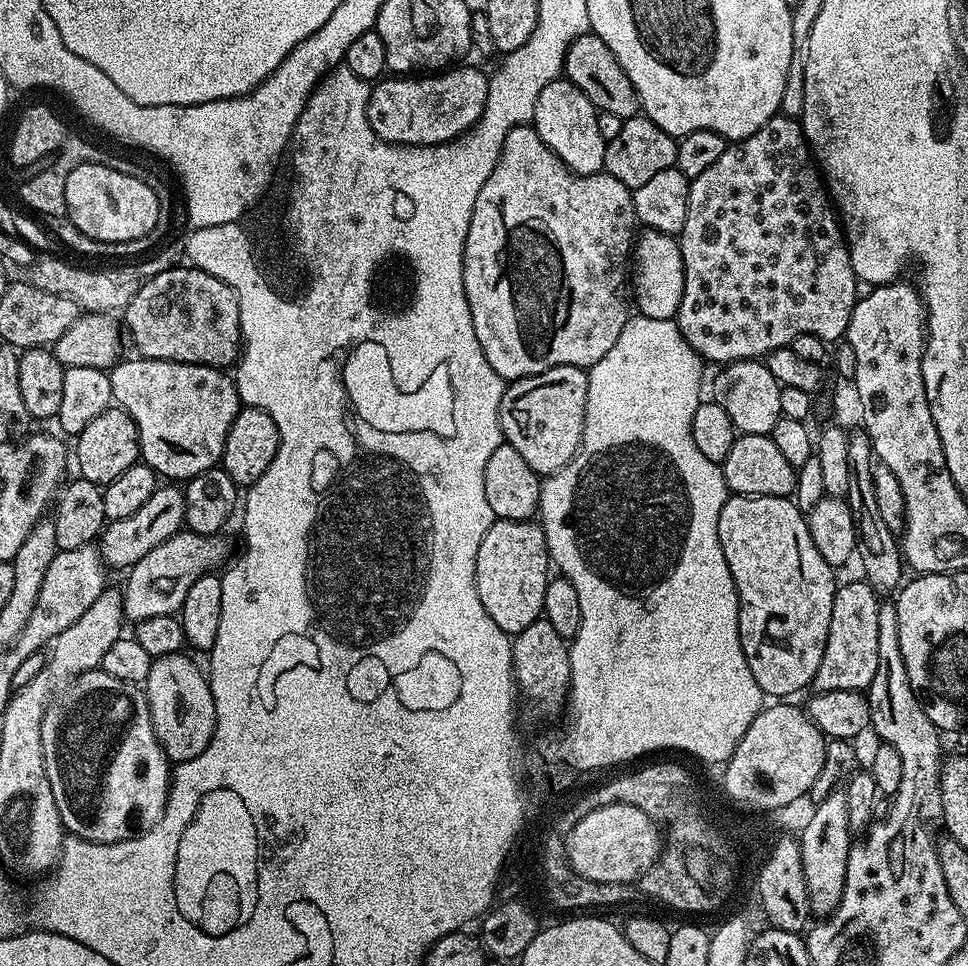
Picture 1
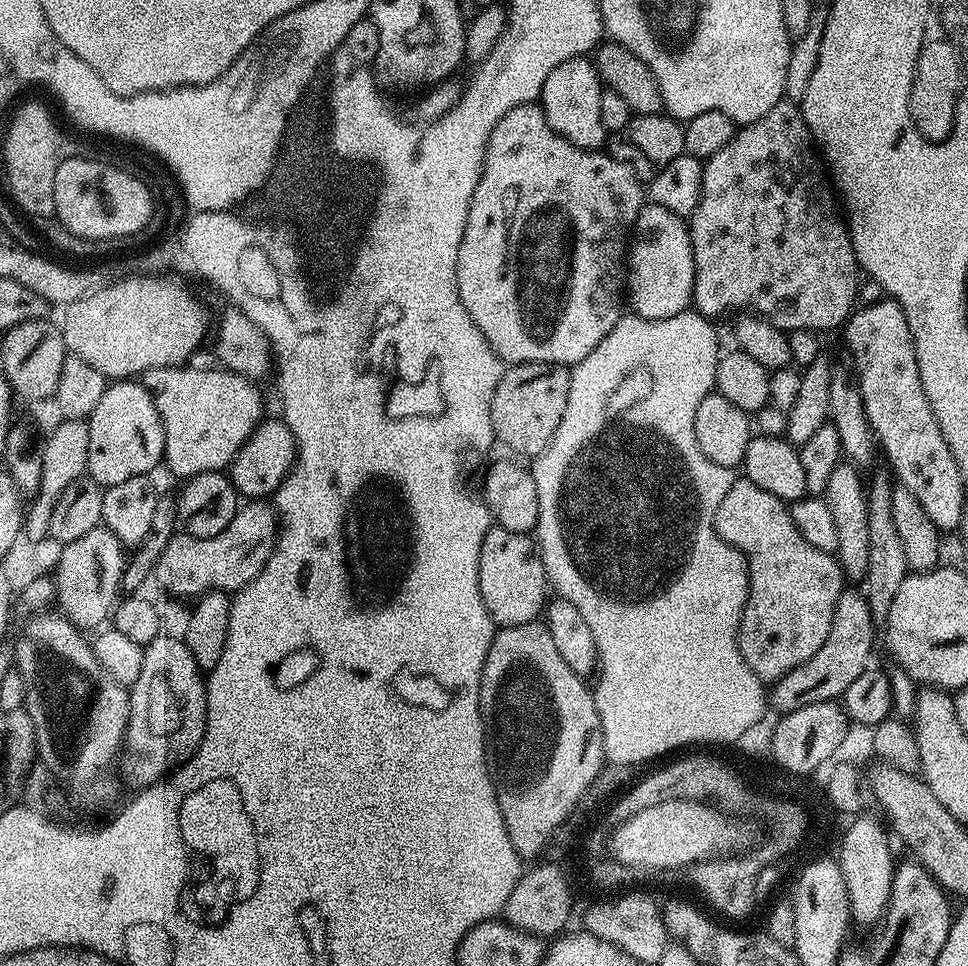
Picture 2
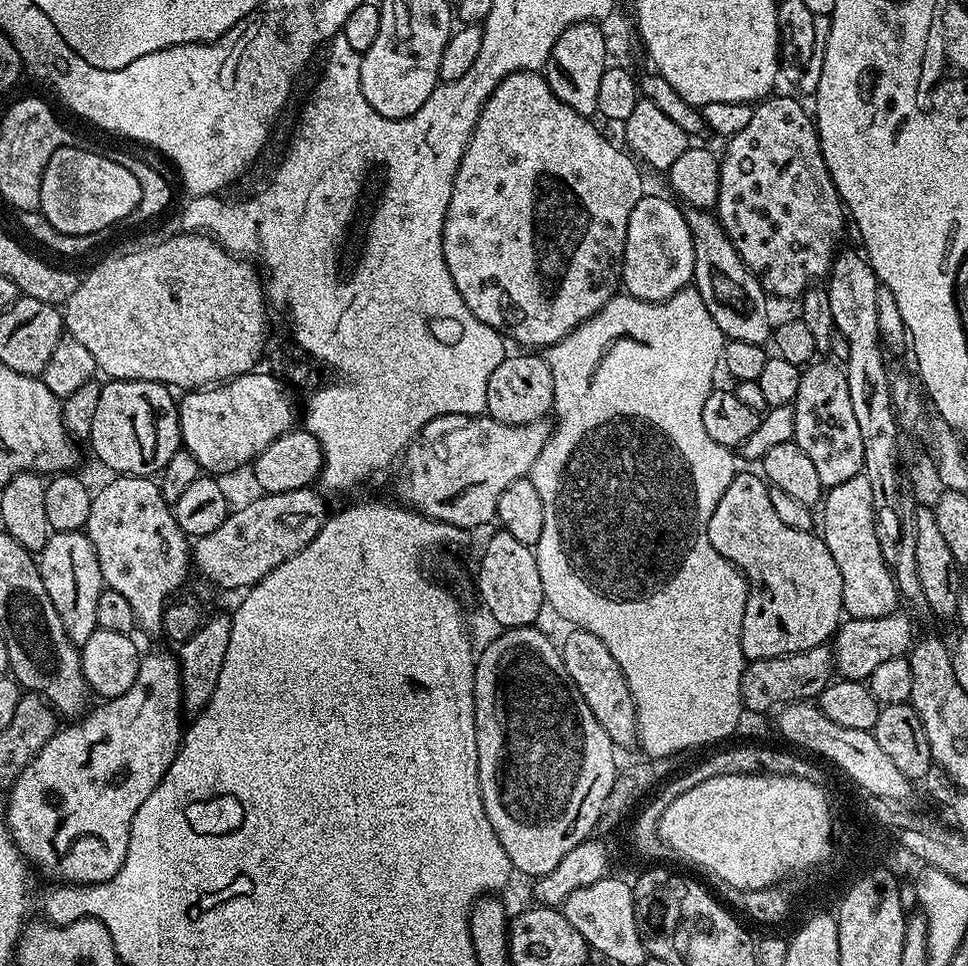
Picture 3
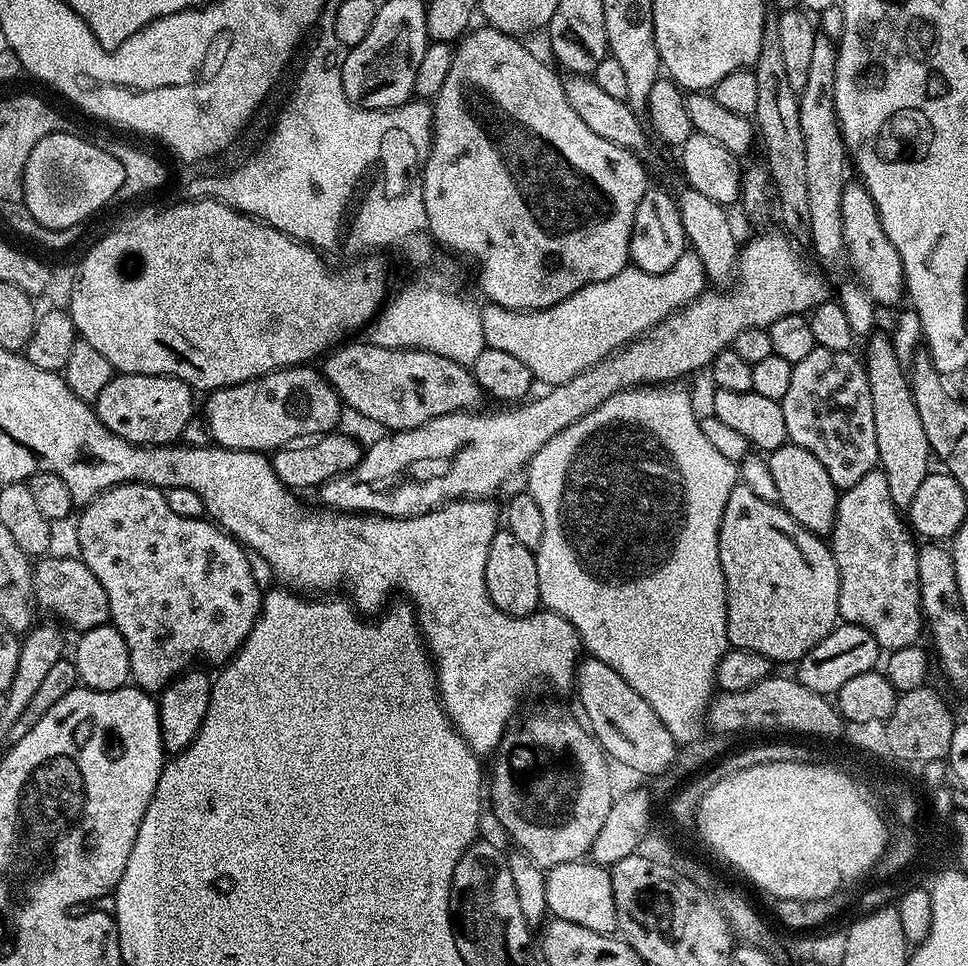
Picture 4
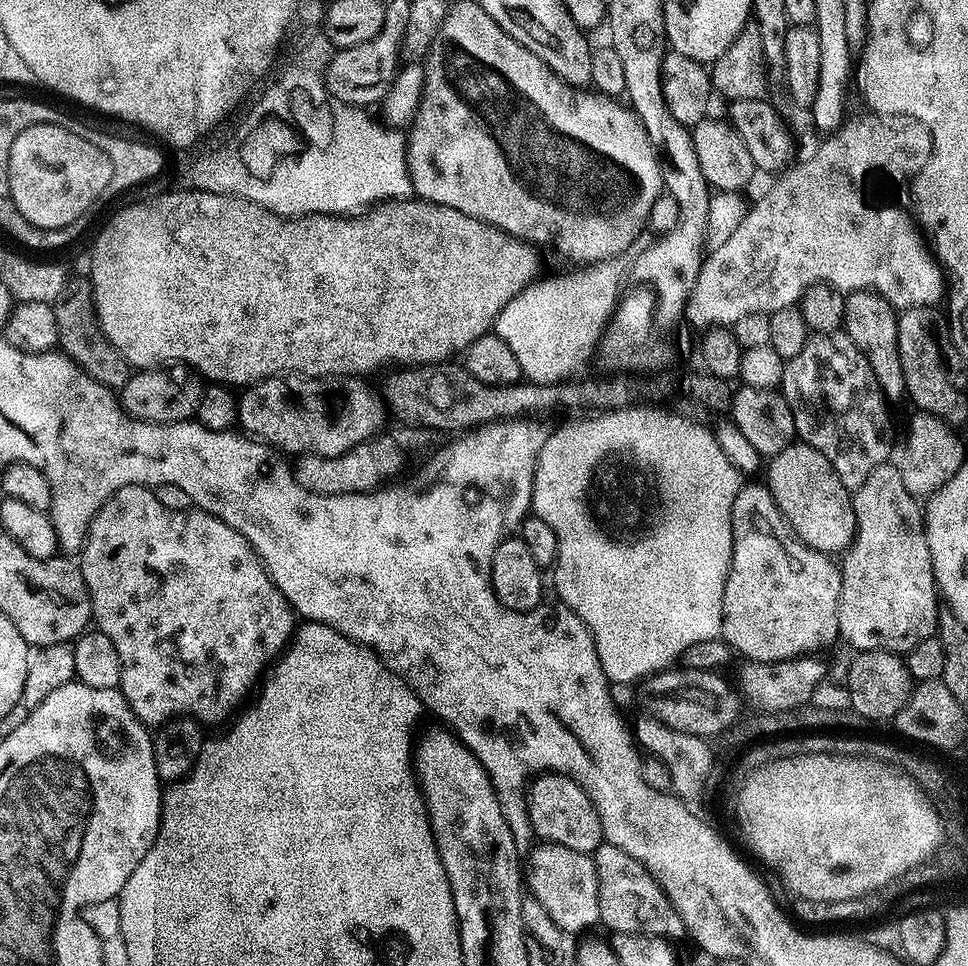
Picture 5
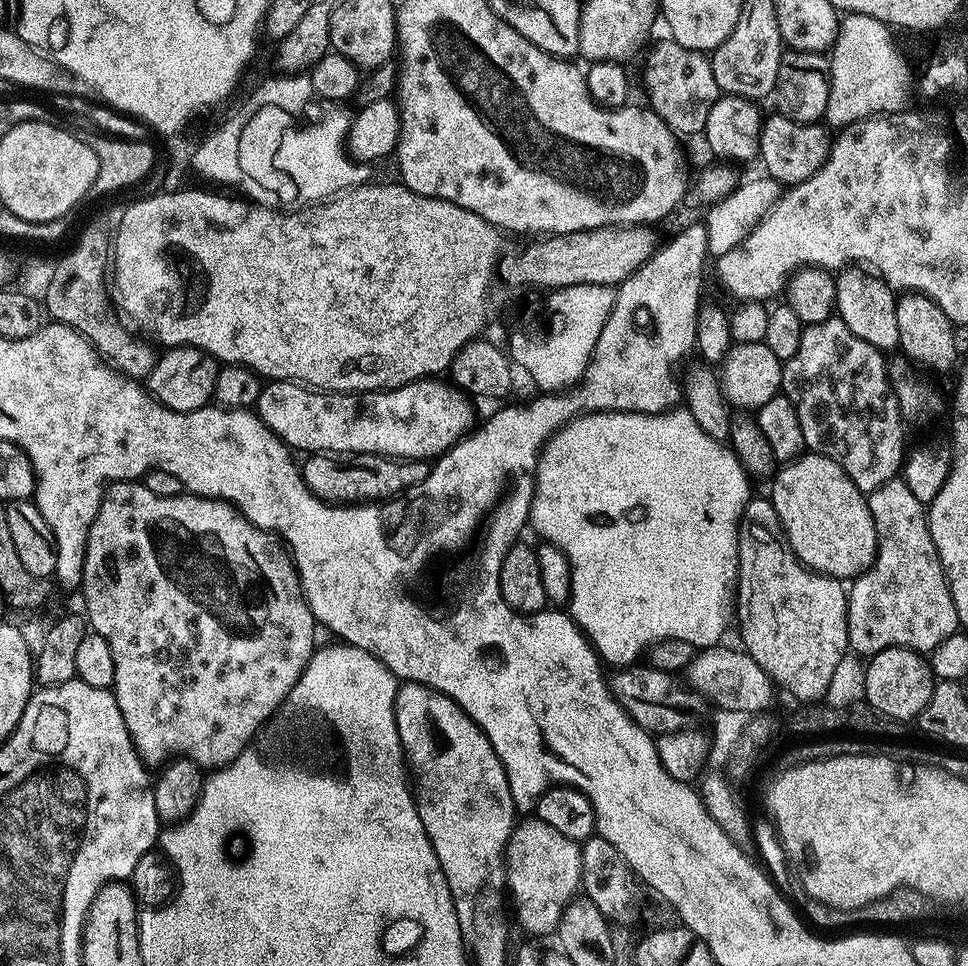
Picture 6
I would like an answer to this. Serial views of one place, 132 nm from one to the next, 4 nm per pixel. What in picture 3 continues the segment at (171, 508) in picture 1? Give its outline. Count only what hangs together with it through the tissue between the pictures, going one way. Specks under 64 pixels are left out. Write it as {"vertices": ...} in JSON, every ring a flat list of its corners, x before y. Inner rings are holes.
{"vertices":[[87,531,52,532,46,546,38,554,38,567,42,574,42,582,46,586,46,594,50,594,50,602,54,602,54,610,58,610,58,618,62,618,62,626,73,644,79,646,94,634,98,627,98,600,106,587,102,578,102,566,98,566,98,554,90,542]]}

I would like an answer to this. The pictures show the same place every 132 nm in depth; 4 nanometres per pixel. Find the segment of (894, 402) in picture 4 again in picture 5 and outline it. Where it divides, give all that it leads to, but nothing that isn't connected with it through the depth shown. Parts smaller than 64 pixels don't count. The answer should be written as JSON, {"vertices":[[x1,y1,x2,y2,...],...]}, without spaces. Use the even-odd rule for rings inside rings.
{"vertices":[[871,291,849,295,844,305,843,325,846,330,848,326,848,334,856,343,853,345,863,352,870,362,870,366,880,383,880,391,889,401,898,399,900,395,903,397,906,392,900,351,898,350,897,319,897,309]]}

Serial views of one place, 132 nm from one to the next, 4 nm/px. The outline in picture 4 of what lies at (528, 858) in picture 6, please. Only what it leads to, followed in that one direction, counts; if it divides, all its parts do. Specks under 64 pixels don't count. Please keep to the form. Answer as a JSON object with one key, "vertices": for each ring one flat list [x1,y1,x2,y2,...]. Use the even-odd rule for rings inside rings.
{"vertices":[[571,860,547,869,544,900,557,920,569,920,590,930,608,932,616,928,616,907,612,901,612,877,607,867,593,862]]}

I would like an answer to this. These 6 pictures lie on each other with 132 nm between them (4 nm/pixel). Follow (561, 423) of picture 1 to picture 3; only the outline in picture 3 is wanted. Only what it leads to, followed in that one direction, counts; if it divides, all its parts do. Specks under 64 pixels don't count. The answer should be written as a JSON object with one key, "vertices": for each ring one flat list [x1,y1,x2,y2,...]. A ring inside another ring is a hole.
{"vertices":[[540,354,524,355,528,356,505,355,494,374,490,374,490,382,486,386,487,415,503,424,529,424,545,419,556,403,551,363,547,359,544,361]]}

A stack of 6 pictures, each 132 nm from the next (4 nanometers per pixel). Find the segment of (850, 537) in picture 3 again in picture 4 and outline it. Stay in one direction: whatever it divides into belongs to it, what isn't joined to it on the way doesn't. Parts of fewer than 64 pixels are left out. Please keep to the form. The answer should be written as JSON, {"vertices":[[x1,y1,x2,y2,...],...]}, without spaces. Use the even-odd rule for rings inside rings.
{"vertices":[[900,544,900,552,847,552,842,546,835,549,835,564,840,574,837,607,844,608,847,621,867,629,881,649,900,651,915,641,914,629,922,616,917,556,914,544]]}

